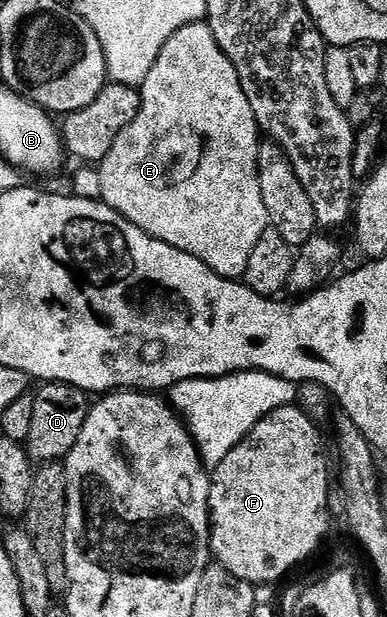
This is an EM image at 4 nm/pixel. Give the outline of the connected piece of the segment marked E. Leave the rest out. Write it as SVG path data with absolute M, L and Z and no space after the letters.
M208 23L188 24L175 34L171 34L155 66L151 66L151 74L147 74L147 78L139 85L139 91L141 109L135 122L131 122L131 126L127 126L127 130L123 130L119 138L115 138L111 146L111 154L107 154L107 158L103 158L99 165L99 177L102 182L100 199L114 208L120 216L127 218L135 226L139 226L139 230L151 234L151 238L159 238L159 242L167 242L167 246L178 248L187 254L195 254L199 262L211 266L211 270L215 270L215 274L223 278L241 280L247 270L247 262L251 262L251 250L255 250L259 238L263 238L263 234L271 228L267 206L263 206L263 194L259 190L259 170L257 169L263 136L258 129L255 114L251 110L251 102L247 102L247 94L243 94L239 74L231 58L227 58L219 42L215 42L215 34L209 29Z

